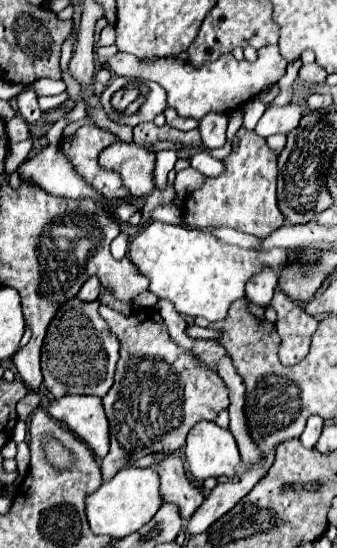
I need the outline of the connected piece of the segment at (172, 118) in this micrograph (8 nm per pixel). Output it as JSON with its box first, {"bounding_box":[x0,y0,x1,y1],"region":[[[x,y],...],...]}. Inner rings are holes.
{"bounding_box":[164,108,198,130],"region":[[[166,108],[164,116],[166,116],[166,124],[170,128],[176,128],[176,130],[182,130],[182,128],[192,128],[194,130],[194,128],[198,128],[198,120],[194,120],[194,118],[182,118],[172,108]]]}

